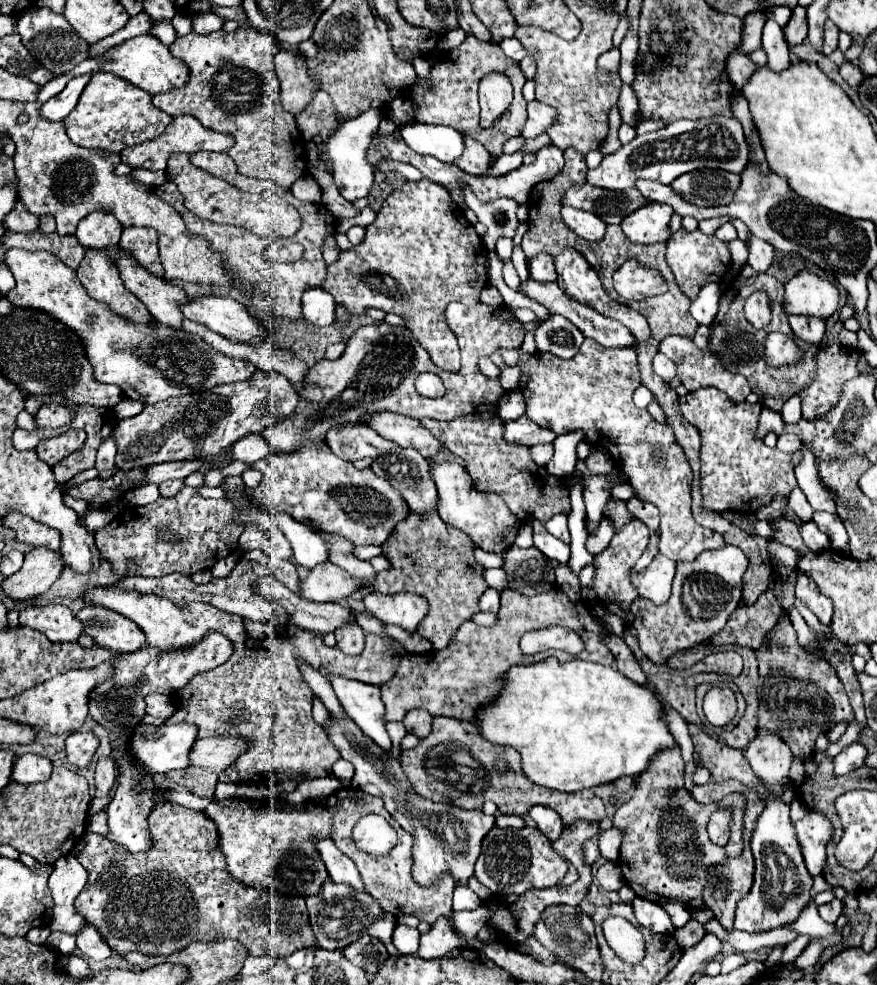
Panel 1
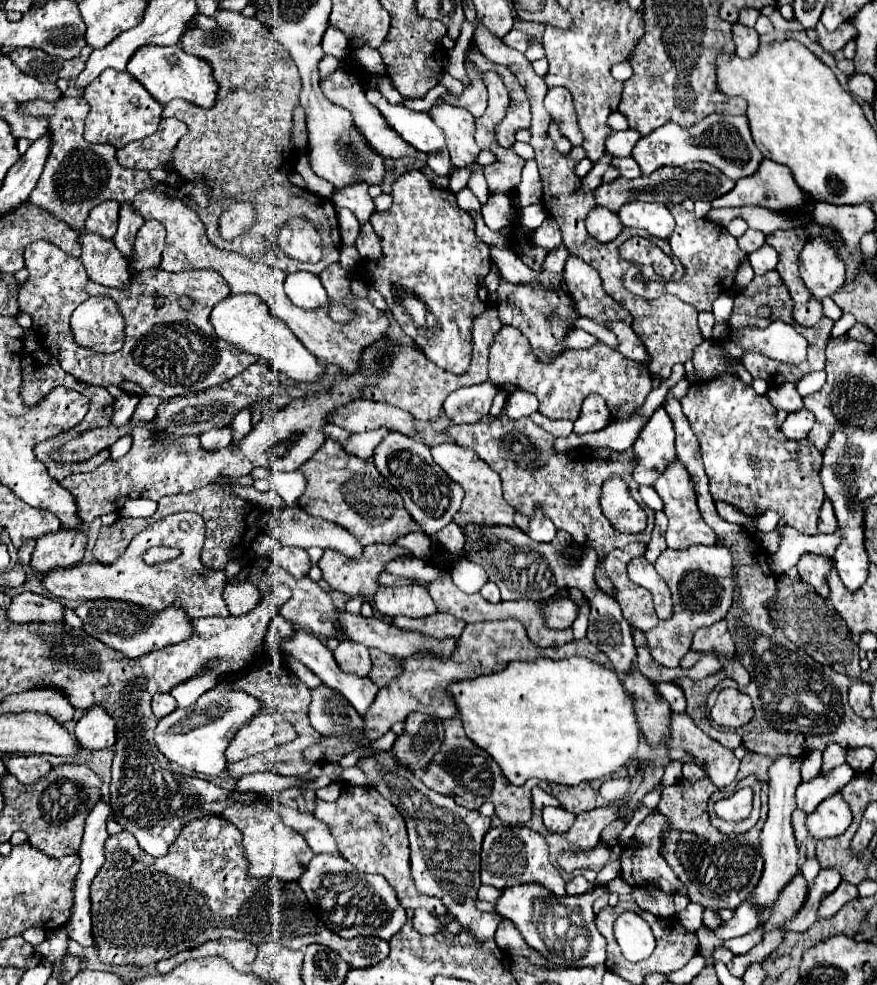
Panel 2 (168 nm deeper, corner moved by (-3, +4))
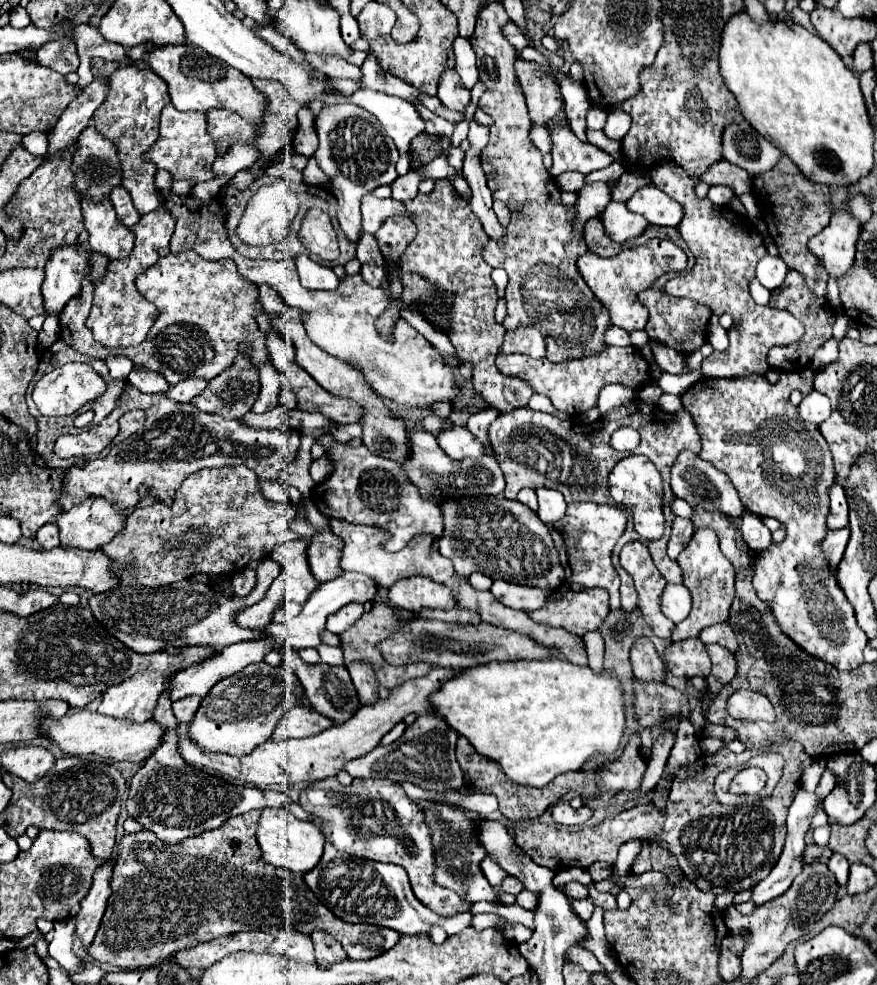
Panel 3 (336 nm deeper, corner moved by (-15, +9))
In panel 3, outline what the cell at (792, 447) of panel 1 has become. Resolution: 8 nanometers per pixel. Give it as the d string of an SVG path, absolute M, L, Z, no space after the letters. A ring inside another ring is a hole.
M810 391L808 395L804 395L802 403L798 405L798 415L806 423L812 423L812 425L818 427L820 423L824 423L830 417L828 397L818 393L818 391Z

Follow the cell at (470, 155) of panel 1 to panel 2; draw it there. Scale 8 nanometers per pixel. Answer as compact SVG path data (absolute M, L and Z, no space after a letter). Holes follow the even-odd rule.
M436 100L436 104L428 110L428 114L432 114L432 120L448 140L452 164L458 168L474 164L476 156L480 154L480 148L474 142L472 114L466 112L464 108L444 104L442 100Z

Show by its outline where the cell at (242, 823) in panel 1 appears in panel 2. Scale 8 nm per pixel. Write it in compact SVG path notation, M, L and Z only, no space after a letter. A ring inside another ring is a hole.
M256 802L256 804L234 804L224 810L224 818L230 820L240 832L242 832L242 846L244 846L244 856L250 860L248 874L254 878L280 878L286 882L298 880L308 862L314 858L314 852L306 844L304 836L288 826L282 824L278 814L274 812L274 804L266 802Z

